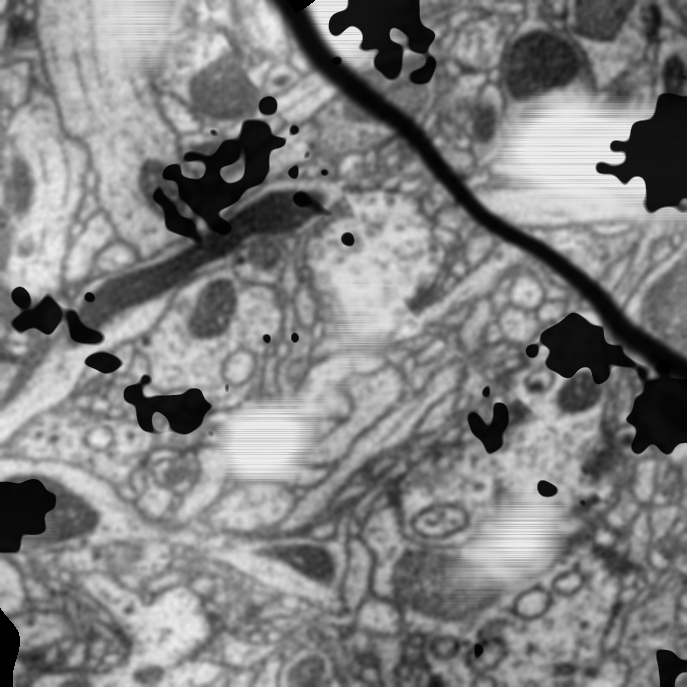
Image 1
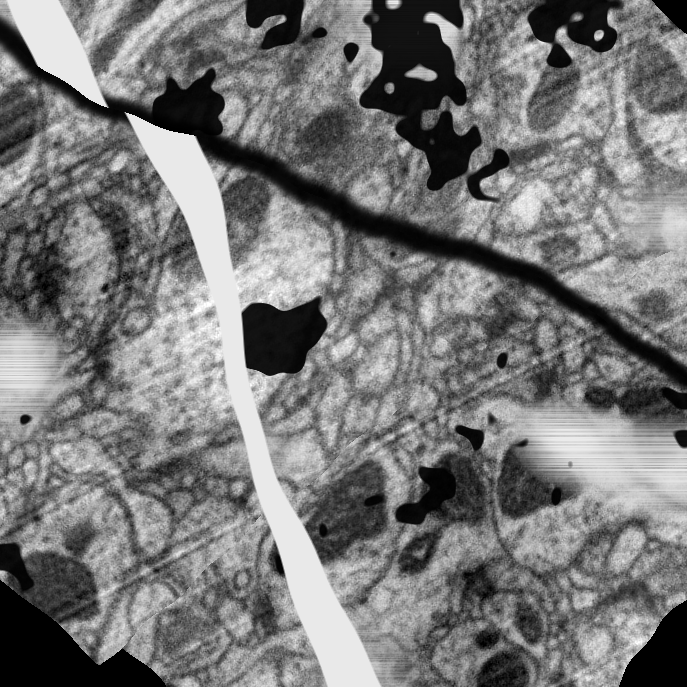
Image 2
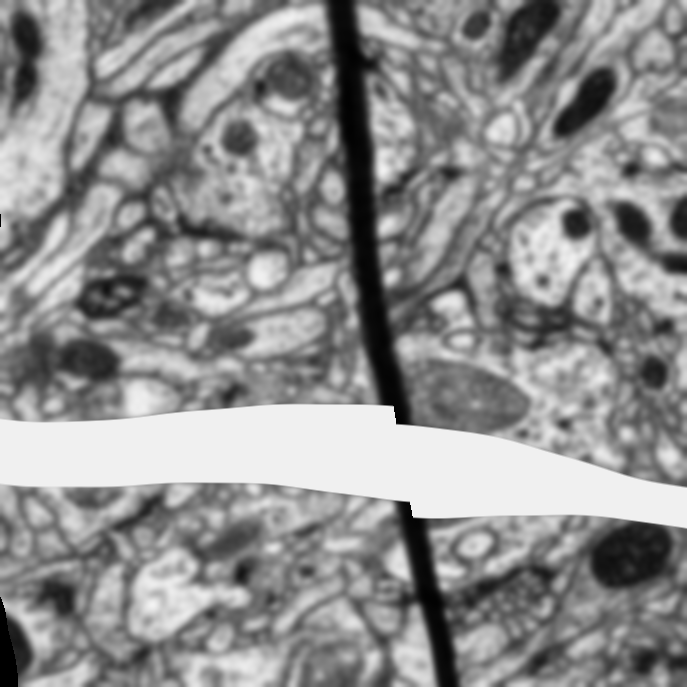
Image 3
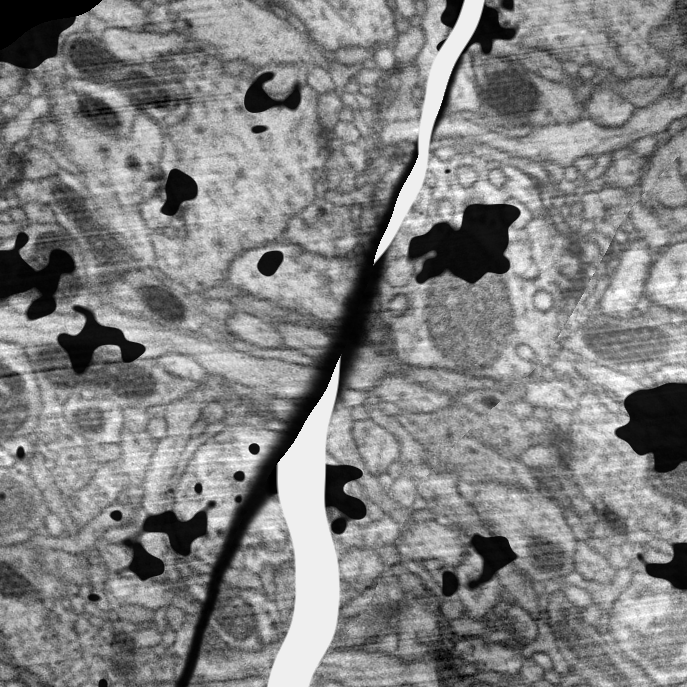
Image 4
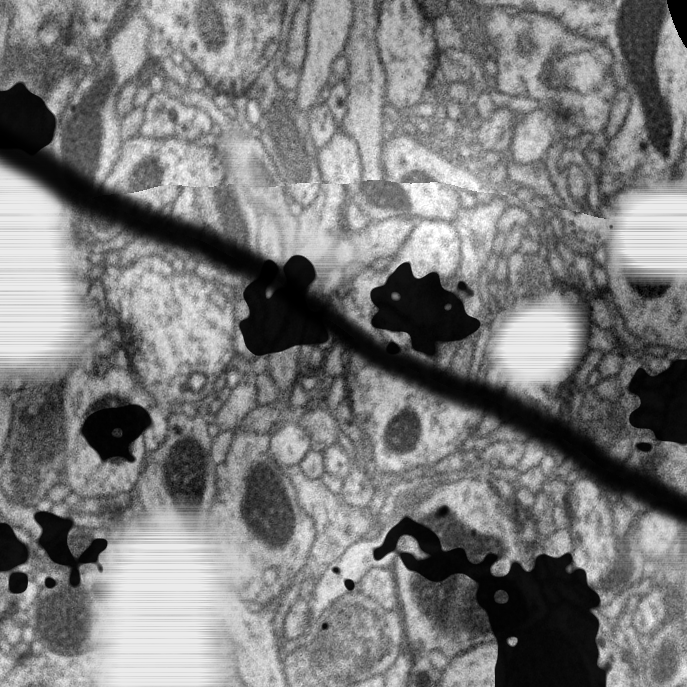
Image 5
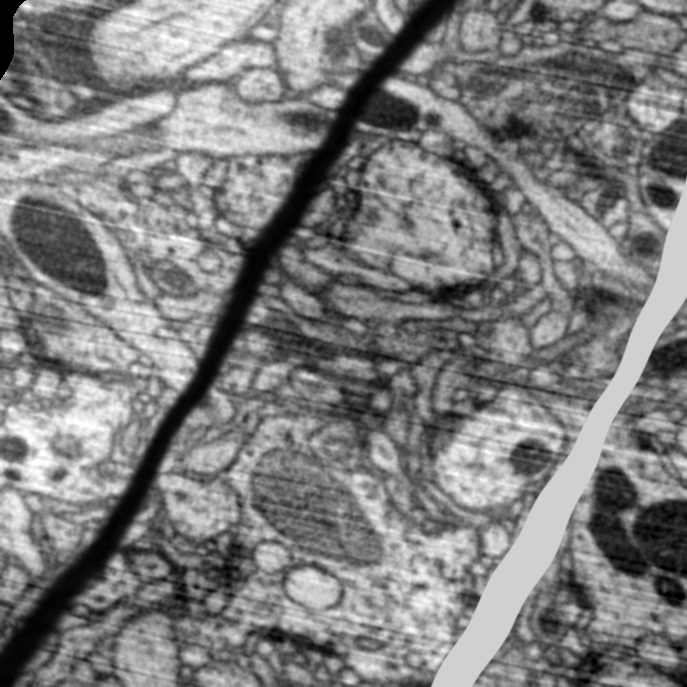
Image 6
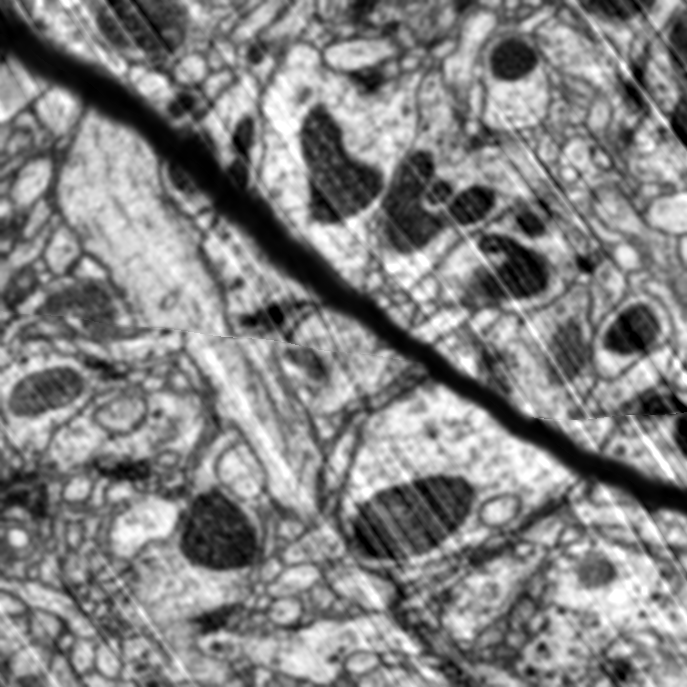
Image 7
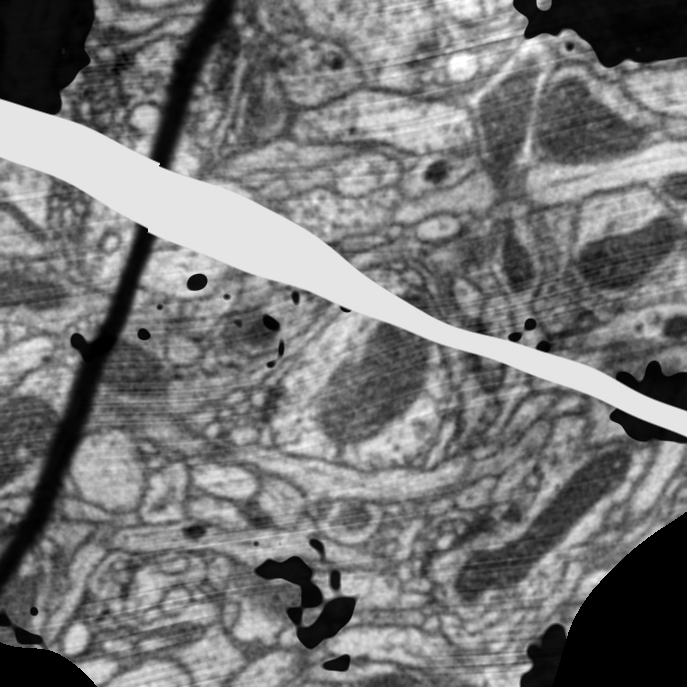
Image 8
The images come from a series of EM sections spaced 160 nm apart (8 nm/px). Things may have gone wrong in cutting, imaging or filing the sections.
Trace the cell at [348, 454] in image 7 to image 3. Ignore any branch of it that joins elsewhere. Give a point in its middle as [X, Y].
[371, 518]

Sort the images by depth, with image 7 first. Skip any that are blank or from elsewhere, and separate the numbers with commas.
7, 2, 5, 1, 6, 3, 4, 8

